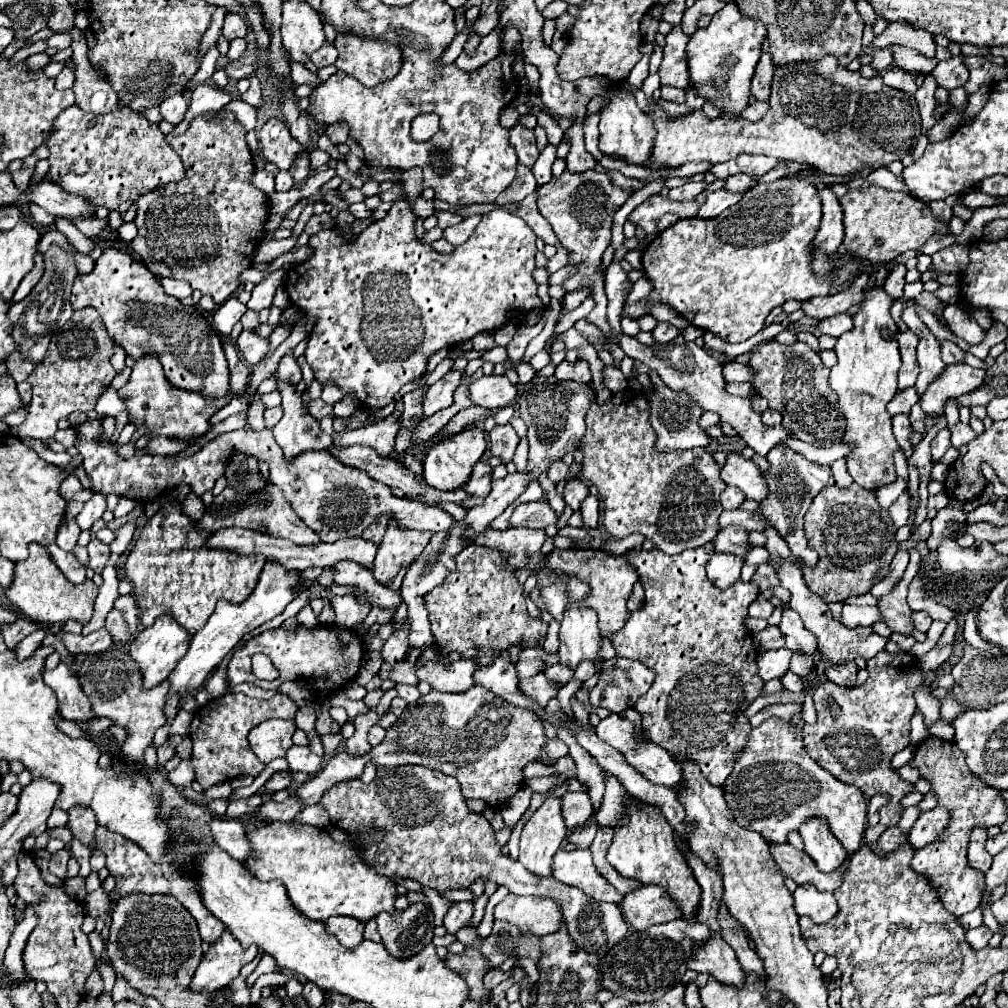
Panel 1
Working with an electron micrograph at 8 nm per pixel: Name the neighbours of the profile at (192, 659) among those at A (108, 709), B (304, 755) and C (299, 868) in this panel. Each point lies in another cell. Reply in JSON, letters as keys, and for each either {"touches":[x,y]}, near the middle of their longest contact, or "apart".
{"A":{"touches":[169,688]},"B":"apart","C":"apart"}

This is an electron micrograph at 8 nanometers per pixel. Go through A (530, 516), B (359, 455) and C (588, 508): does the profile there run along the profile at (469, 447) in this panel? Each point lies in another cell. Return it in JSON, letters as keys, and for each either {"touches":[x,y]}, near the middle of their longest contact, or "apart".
{"A":"apart","B":{"touches":[438,489]},"C":"apart"}

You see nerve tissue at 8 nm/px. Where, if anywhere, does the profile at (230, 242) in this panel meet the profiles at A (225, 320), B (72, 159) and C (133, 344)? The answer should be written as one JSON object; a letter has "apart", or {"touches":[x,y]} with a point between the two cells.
{"A":{"touches":[226,299]},"B":{"touches":[171,182]},"C":{"touches":[142,263]}}

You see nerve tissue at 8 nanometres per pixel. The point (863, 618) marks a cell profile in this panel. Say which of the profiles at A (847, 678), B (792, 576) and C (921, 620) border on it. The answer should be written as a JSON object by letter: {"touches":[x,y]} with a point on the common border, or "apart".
{"A":"apart","B":{"touches":[852,627]},"C":"apart"}

